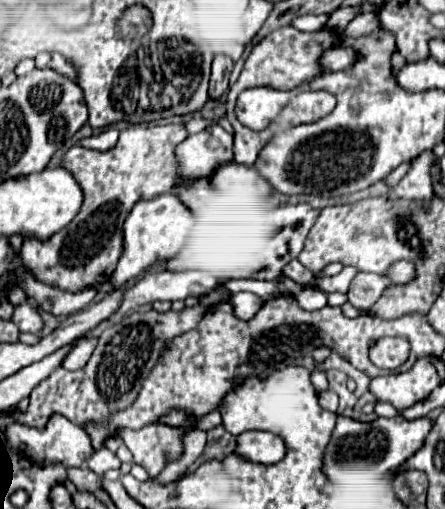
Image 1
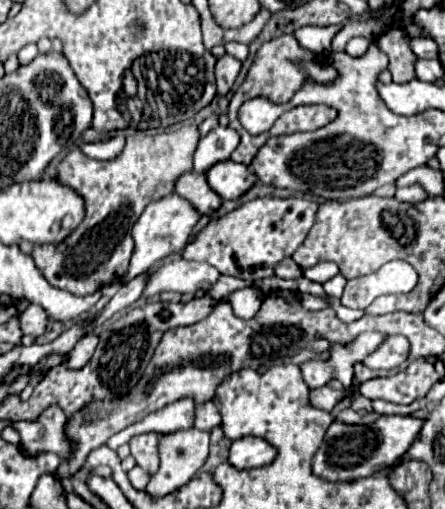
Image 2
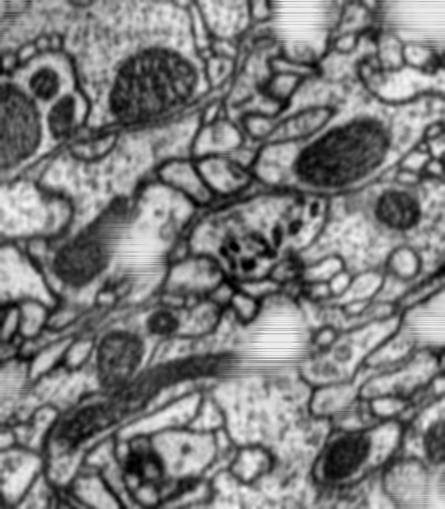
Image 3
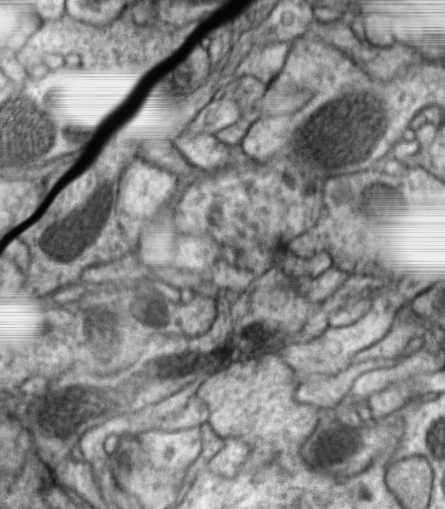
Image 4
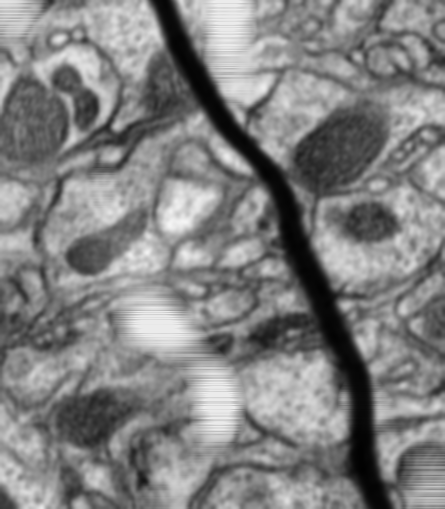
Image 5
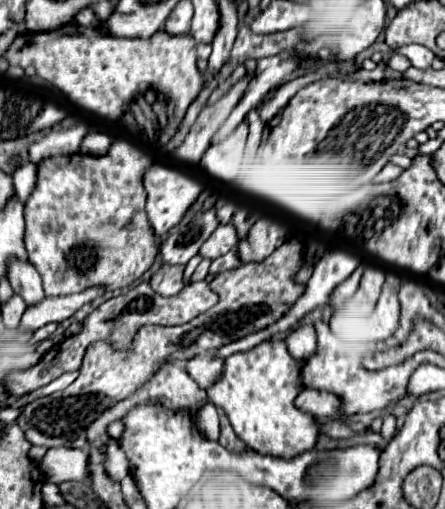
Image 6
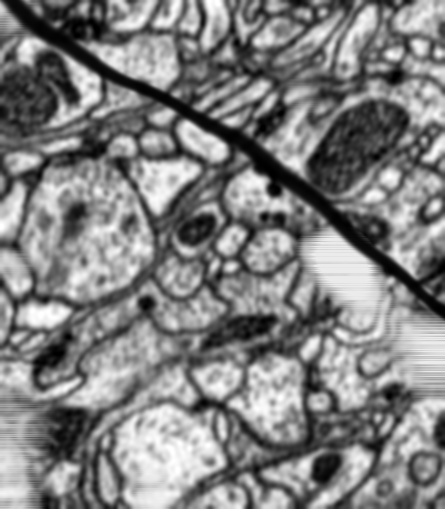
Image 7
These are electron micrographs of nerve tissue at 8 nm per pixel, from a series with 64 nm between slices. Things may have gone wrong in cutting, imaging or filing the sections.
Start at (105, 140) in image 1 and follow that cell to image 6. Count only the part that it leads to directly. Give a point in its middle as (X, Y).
(98, 143)

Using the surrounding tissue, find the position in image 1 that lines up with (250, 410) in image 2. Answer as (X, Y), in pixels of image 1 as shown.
(254, 410)

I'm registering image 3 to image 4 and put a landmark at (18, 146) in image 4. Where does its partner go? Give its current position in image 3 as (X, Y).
(9, 140)

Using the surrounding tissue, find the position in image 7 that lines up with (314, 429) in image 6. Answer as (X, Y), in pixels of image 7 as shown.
(327, 423)

